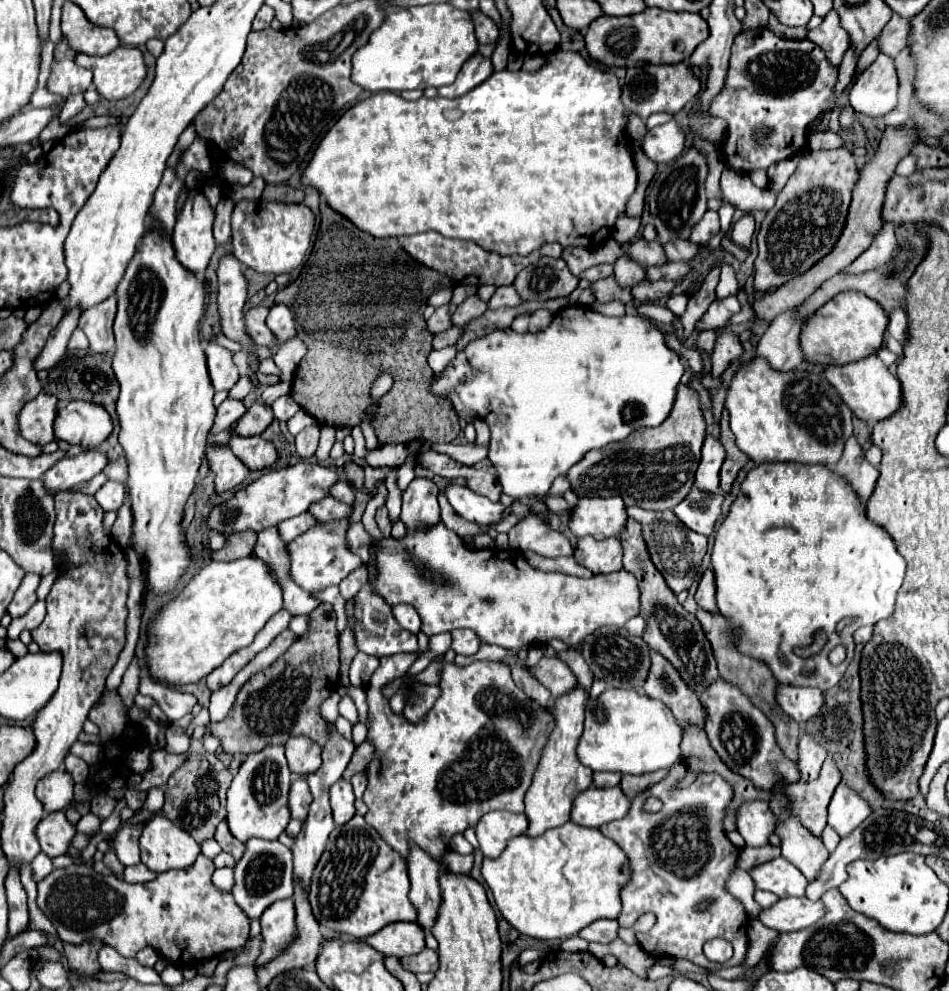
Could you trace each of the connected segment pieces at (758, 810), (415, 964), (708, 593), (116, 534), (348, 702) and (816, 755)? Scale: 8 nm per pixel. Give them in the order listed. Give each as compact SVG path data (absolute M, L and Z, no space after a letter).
M746 801L736 811L736 831L744 837L746 845L762 847L774 833L776 817L768 807L768 801Z
M422 949L418 955L410 955L406 959L402 959L402 967L406 967L412 973L420 973L420 971L430 971L436 973L438 971L438 953L434 949Z
M712 569L704 571L702 579L700 579L700 585L694 593L694 599L696 599L696 605L704 611L710 611L714 613L716 611L716 601L714 601L714 573Z
M126 499L126 503L118 509L116 523L112 525L112 539L122 549L126 549L128 547L128 539L130 539L130 531L132 531L132 511L130 511L130 503Z
M342 696L339 702L339 714L353 725L359 722L358 712L353 700L348 696Z
M802 735L798 741L798 761L796 761L796 767L800 771L800 781L808 783L818 779L824 759L826 759L826 749L814 743L812 737Z

